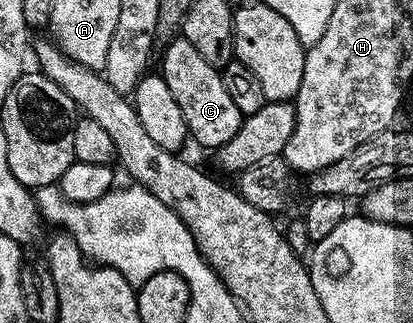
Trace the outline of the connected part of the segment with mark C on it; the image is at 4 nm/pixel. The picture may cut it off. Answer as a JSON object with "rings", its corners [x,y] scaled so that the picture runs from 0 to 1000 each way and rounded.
{"rings":[[[429,115],[402,133],[395,167],[390,226],[400,260],[409,260],[409,285],[419,285],[419,310],[429,310],[438,334],[438,359],[448,359],[453,412],[465,430],[475,427],[492,452],[525,458],[545,446],[545,433],[564,433],[574,396],[584,396],[591,356],[564,322],[554,285],[545,285],[538,226],[506,186],[496,186],[458,136],[458,124]]]}

